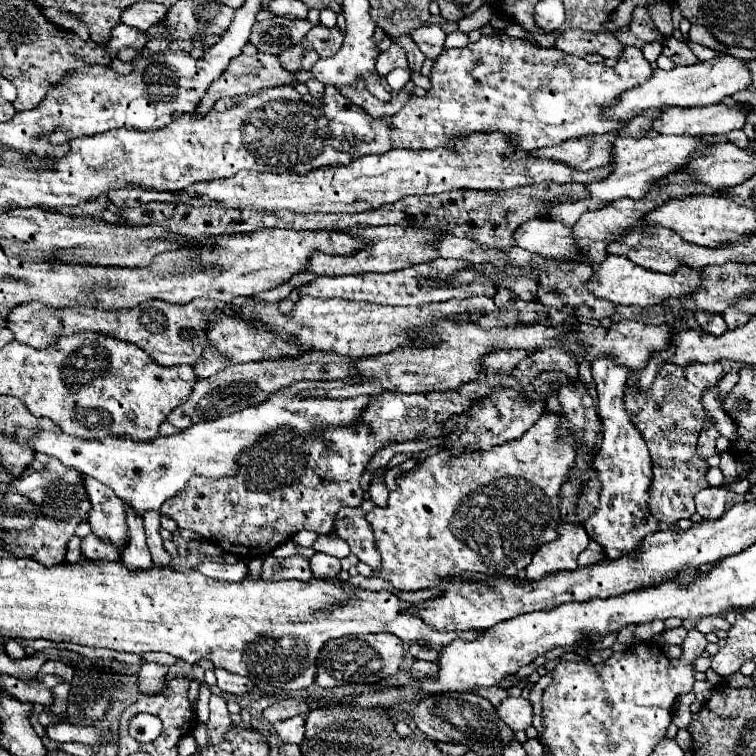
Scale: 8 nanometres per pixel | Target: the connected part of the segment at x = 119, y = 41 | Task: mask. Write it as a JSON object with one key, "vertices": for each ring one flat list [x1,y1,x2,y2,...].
{"vertices":[[117,24,111,32,111,38,107,42,109,48,113,50,119,50,119,48,125,48,125,46,131,46,131,48,143,48,147,42,147,36,145,32,137,30,137,28,131,28,127,24]]}

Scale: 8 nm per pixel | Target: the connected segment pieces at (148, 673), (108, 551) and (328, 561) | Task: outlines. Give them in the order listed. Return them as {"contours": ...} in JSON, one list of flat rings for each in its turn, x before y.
{"contours":[[[145,662,141,666,141,672,139,672,139,692,143,694,155,694,163,688,163,682,165,682,165,674,167,674,167,666,161,666,161,664,151,664,151,662]],[[93,532,81,540,81,552,87,560,119,560,117,546,95,536]],[[315,552,311,558,311,570,315,578,333,578,341,572,341,560,325,552]]]}

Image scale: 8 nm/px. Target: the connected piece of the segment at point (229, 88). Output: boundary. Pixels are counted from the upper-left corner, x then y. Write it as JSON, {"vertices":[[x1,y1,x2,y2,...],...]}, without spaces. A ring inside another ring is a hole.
{"vertices":[[255,54,255,56,237,56,231,60,231,64,227,66,227,70,223,72,223,76,219,80,215,80,215,84,211,84,211,88,207,90,207,96,203,96,203,100,197,104,195,112,203,114,209,112,213,108,213,100,219,98,233,98,233,96,241,96,241,94,257,94,263,88,273,88,273,86,283,86,283,84,291,84,295,82,295,74,289,74,285,68,281,68,279,58,273,54]]}

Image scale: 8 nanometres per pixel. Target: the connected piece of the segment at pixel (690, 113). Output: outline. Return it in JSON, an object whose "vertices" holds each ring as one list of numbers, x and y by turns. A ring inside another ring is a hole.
{"vertices":[[725,104,701,106,701,108,661,108,659,118,651,122,651,128,659,134,727,134,743,128,745,114,741,108,729,108]]}

